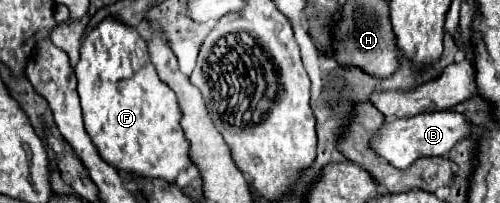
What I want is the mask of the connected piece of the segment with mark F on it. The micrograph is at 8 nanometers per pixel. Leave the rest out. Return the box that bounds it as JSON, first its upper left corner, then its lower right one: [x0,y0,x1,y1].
[75,18,193,184]

